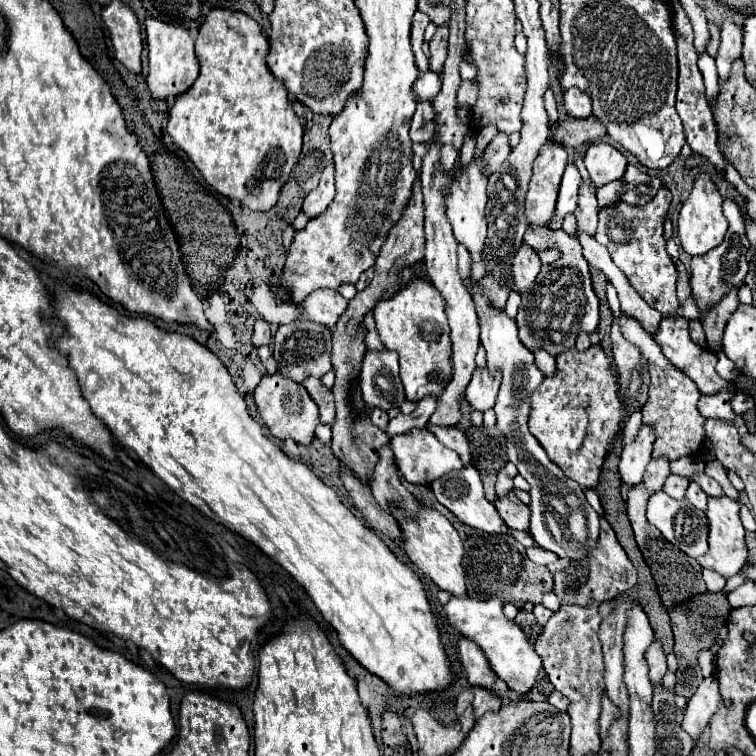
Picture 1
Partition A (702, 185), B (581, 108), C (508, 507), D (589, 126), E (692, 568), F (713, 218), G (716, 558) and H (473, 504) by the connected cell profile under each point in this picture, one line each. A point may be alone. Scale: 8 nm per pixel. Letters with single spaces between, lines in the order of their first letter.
A F
B
C
D
E
G
H

